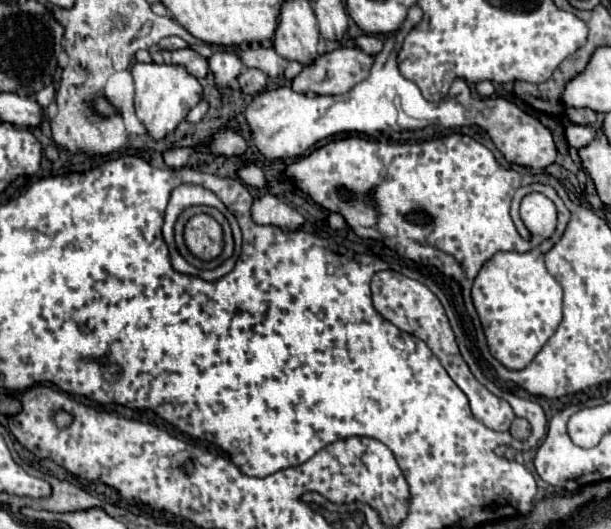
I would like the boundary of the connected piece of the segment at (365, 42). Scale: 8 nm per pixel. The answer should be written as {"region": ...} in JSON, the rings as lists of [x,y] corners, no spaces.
{"region":[[[361,35],[355,39],[355,43],[369,55],[377,55],[383,49],[383,39],[375,35]]]}

